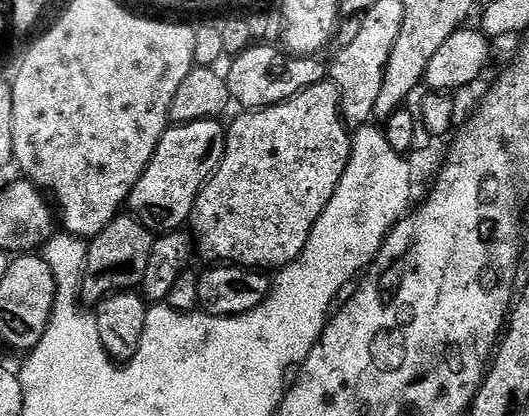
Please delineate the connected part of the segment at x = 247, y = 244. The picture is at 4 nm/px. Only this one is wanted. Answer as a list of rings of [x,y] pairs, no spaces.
[[[331,81],[311,85],[311,89],[299,93],[287,103],[280,103],[277,107],[249,109],[241,114],[245,115],[239,116],[233,124],[231,122],[228,124],[225,137],[225,156],[222,157],[221,164],[217,166],[217,170],[213,172],[213,176],[205,184],[204,189],[201,190],[201,196],[197,198],[193,206],[191,234],[195,251],[198,256],[201,254],[206,259],[204,262],[209,265],[236,265],[250,269],[270,269],[269,267],[280,269],[286,267],[291,261],[295,261],[295,257],[299,257],[299,253],[303,253],[303,249],[311,237],[311,229],[315,229],[315,221],[319,221],[319,217],[327,209],[327,201],[331,201],[331,197],[349,164],[351,131],[341,114],[339,89]]]

